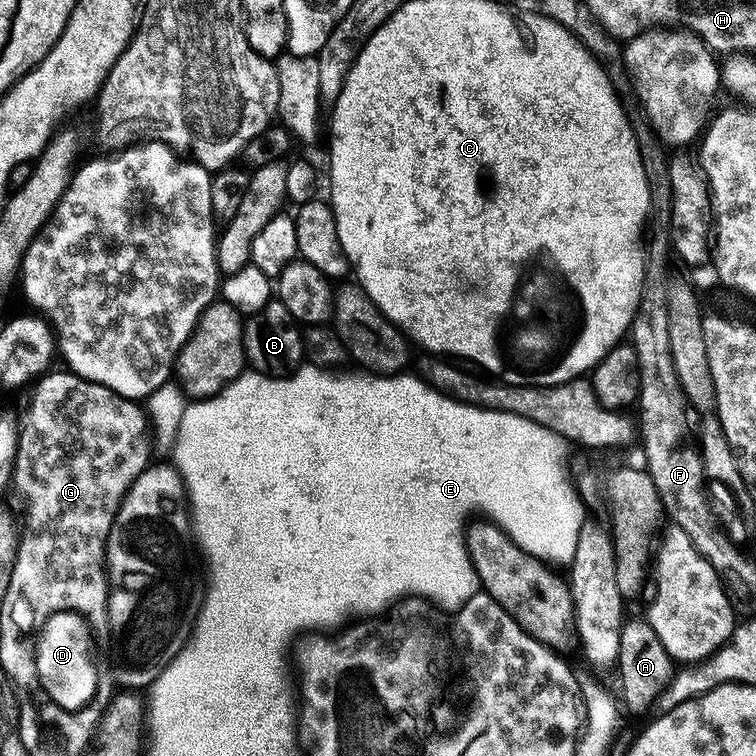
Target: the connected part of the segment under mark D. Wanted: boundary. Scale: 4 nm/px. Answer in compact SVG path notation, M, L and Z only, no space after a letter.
M55 612L36 639L37 683L44 688L47 699L63 710L76 711L85 707L99 691L98 674L90 654L91 628L79 612Z

